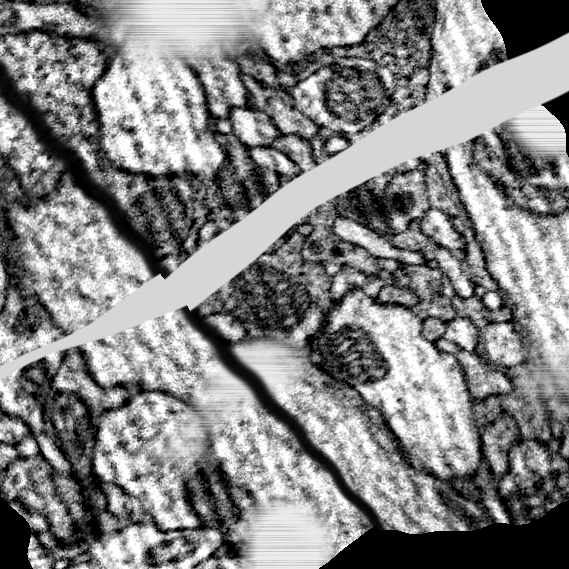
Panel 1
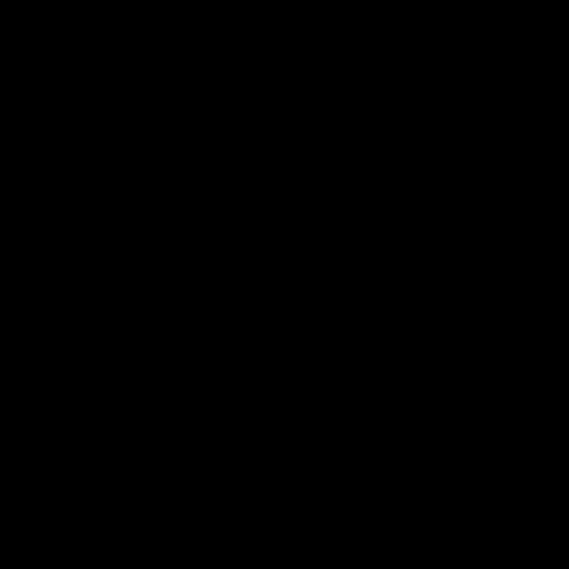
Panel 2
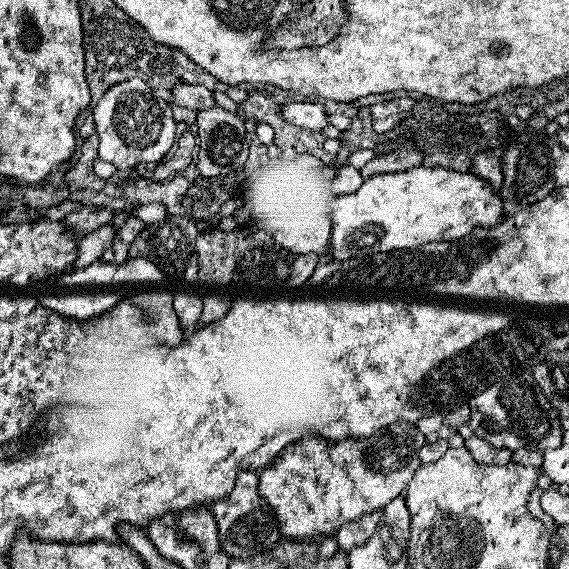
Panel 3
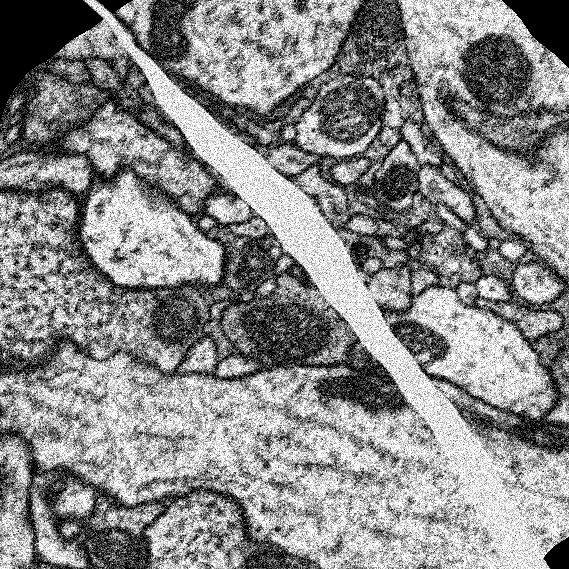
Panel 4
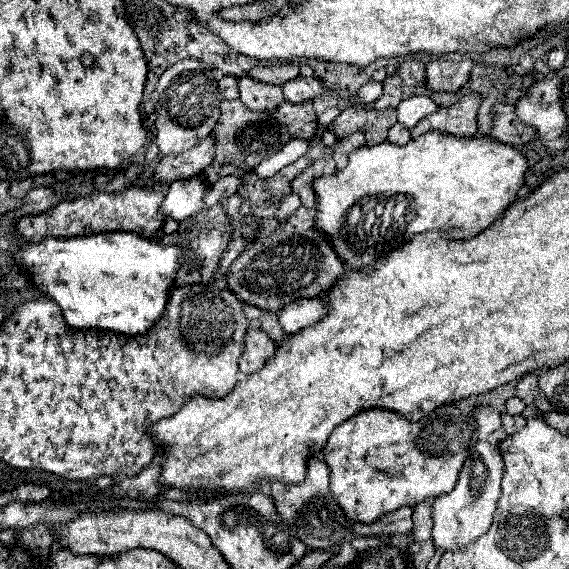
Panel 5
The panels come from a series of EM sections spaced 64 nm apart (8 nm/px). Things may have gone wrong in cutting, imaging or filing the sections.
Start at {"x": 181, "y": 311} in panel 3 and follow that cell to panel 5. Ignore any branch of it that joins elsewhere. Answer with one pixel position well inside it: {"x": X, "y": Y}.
{"x": 259, "y": 346}

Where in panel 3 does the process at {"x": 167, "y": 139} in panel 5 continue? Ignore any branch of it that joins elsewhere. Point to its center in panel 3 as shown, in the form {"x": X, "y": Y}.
{"x": 135, "y": 127}

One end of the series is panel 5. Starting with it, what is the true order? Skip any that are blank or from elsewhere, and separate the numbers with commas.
5, 1, 4, 3

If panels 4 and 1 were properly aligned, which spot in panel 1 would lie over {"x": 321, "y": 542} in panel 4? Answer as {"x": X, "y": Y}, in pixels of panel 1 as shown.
{"x": 265, "y": 487}

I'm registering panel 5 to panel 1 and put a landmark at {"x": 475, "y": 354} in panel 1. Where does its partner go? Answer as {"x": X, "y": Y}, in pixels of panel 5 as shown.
{"x": 442, "y": 109}

